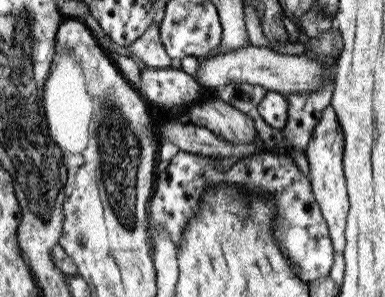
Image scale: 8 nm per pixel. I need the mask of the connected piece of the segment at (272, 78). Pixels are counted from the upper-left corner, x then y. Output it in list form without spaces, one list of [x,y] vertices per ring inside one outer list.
[[[247,45],[237,50],[221,53],[215,57],[206,57],[201,62],[197,75],[197,82],[204,88],[218,89],[230,82],[248,82],[261,85],[269,91],[290,94],[305,94],[315,92],[325,81],[328,66],[319,60],[309,60],[305,55],[288,56],[267,47]]]

